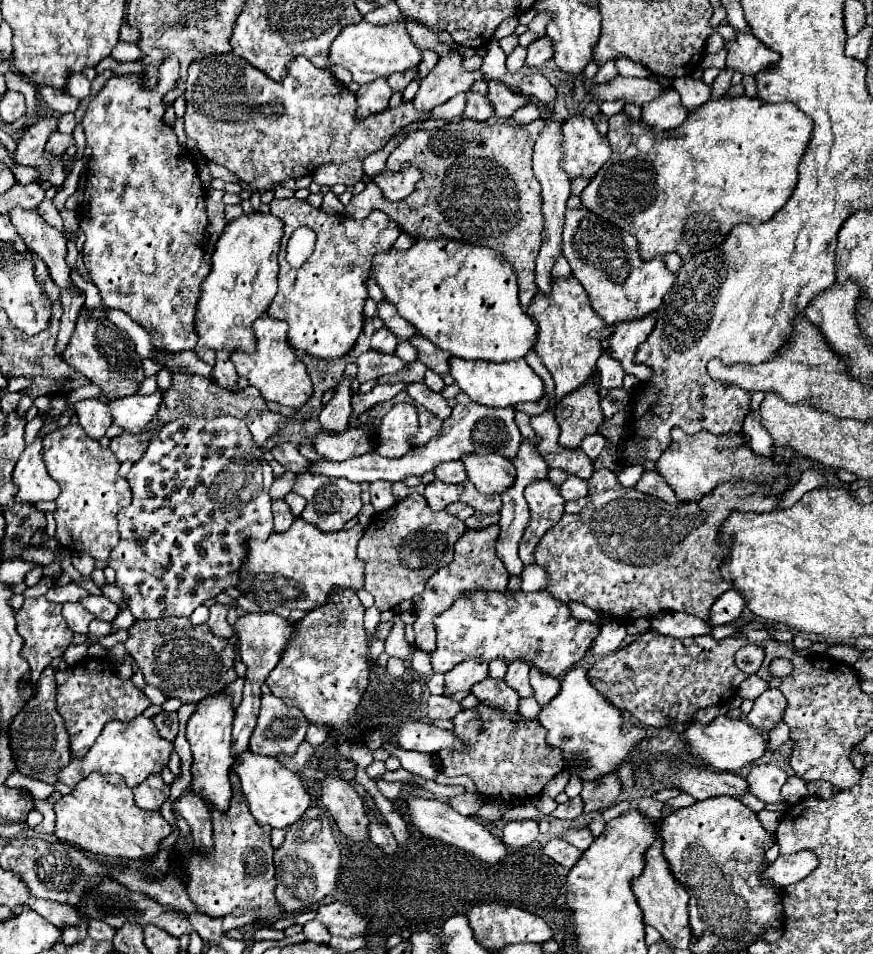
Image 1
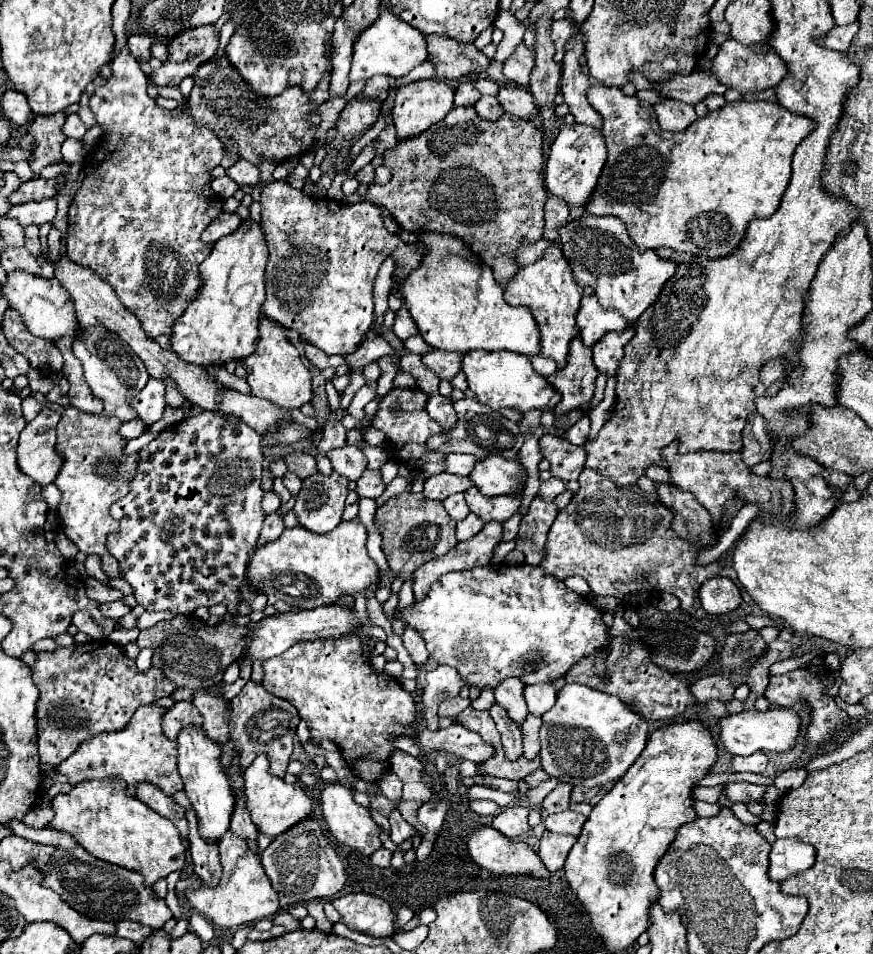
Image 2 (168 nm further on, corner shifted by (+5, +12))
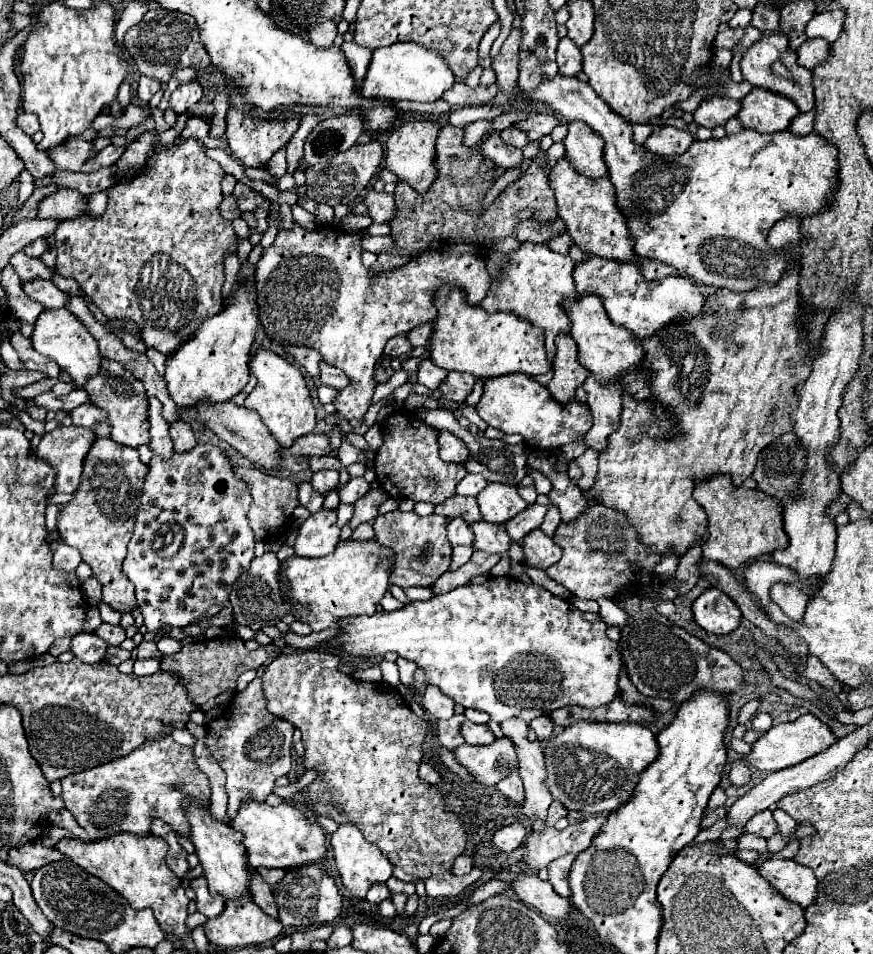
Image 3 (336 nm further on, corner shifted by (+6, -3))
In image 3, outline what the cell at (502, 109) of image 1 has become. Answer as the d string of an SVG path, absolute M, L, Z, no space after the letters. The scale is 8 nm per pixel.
M538 114L538 120L524 120L520 124L516 124L518 128L524 128L528 132L528 138L530 140L540 140L542 136L550 134L558 124L562 124L564 120L558 118L558 116L552 116L552 114Z

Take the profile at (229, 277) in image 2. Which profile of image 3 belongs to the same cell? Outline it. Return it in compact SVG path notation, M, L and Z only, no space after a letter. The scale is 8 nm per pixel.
M236 284L228 306L210 320L204 320L198 332L168 356L166 362L166 384L170 398L178 408L194 408L198 402L228 402L232 396L242 392L248 382L248 354L258 328L256 296L254 286Z

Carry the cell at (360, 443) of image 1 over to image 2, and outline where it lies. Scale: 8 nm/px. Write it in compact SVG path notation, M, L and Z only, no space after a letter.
M345 443L339 449L331 449L327 453L327 457L333 463L333 469L345 477L349 477L351 481L357 481L361 477L361 473L365 471L365 461L363 461L363 453L357 445L349 445Z

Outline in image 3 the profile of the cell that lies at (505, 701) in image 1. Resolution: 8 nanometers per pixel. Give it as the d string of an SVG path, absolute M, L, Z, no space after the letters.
M518 772L510 774L508 780L502 780L502 782L496 786L496 790L498 790L502 796L506 796L508 800L512 800L516 806L522 806L522 802L524 802L524 786L522 786L522 778L518 776Z

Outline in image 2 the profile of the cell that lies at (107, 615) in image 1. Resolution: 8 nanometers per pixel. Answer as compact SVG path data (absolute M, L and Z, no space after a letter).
M113 601L113 603L101 603L99 611L103 613L103 617L111 617L111 619L121 619L123 615L129 613L129 607L123 601Z

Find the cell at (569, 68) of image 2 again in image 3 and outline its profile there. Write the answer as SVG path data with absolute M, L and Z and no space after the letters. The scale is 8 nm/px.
M570 122L564 148L566 160L574 164L574 170L578 174L590 178L608 176L604 162L604 140L590 126L582 122Z

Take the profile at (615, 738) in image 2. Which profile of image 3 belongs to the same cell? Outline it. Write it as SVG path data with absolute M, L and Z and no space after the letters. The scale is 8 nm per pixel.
M572 724L546 742L548 788L568 810L610 814L632 798L640 772L658 756L656 736L642 724Z

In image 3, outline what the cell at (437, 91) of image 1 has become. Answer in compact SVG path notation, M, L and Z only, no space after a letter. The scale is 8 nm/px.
M408 120L404 122L398 130L394 130L386 142L386 158L384 158L384 168L390 170L392 174L398 176L398 182L410 184L418 194L428 192L432 182L438 178L438 168L434 162L436 154L436 136L438 128L430 120Z

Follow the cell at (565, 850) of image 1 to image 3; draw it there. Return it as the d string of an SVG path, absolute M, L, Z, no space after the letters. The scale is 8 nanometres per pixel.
M566 854L558 860L554 860L552 864L548 864L548 882L552 884L554 892L568 898L570 896L570 886L568 886L568 872L570 872L570 866L574 862L574 854Z

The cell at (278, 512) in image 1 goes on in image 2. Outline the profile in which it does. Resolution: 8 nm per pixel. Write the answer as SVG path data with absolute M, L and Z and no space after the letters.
M277 509L277 511L269 513L269 515L265 517L265 525L263 525L263 529L261 529L261 535L259 535L257 545L265 545L267 541L273 541L275 537L279 537L279 535L283 533L283 529L285 529L285 525L283 525L283 515L281 515L281 511Z

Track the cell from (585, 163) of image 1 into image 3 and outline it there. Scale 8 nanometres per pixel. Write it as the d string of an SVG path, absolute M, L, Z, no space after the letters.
M562 158L550 170L550 186L556 192L558 216L566 222L568 234L582 252L606 260L618 260L620 264L636 260L640 262L640 256L636 256L634 252L634 240L628 230L626 216L616 204L616 190L608 178L592 180L588 176L578 176L570 162Z

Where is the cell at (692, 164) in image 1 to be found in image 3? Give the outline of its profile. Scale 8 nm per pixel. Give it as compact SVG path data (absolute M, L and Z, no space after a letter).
M556 74L552 80L544 80L530 94L518 90L512 100L542 102L560 114L566 122L582 120L594 132L606 140L604 160L608 166L610 182L616 188L616 198L620 210L626 214L628 228L636 240L636 254L640 258L660 260L674 266L698 284L728 288L732 292L750 292L758 284L776 284L780 276L790 268L790 258L784 252L774 252L766 238L770 228L786 216L814 216L830 204L834 190L838 188L838 148L826 142L816 132L808 136L794 136L792 132L776 132L774 136L762 136L760 132L740 130L738 134L728 134L722 140L696 140L690 150L682 156L654 156L632 142L632 126L614 114L604 100L600 100L590 84L578 78L568 78Z

